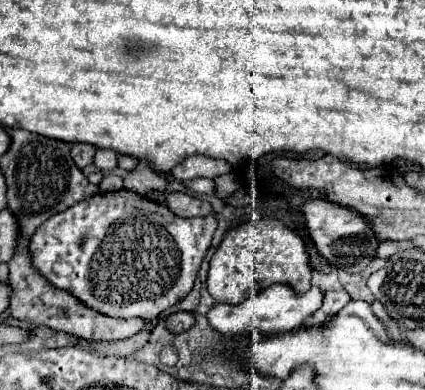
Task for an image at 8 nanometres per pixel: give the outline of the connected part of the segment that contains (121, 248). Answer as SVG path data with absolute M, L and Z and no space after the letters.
M120 189L114 193L96 193L84 199L82 203L76 203L74 207L42 223L42 227L38 227L38 231L30 237L30 253L38 271L54 287L68 289L84 305L94 307L96 311L102 311L104 315L146 319L148 325L132 339L116 341L116 343L96 343L94 353L100 357L106 357L106 355L126 357L146 343L148 333L152 331L152 323L160 317L160 313L188 295L198 275L200 263L206 257L208 247L212 243L216 223L218 223L216 213L206 215L206 219L202 217L182 219L174 215L162 203L150 201L128 189Z

